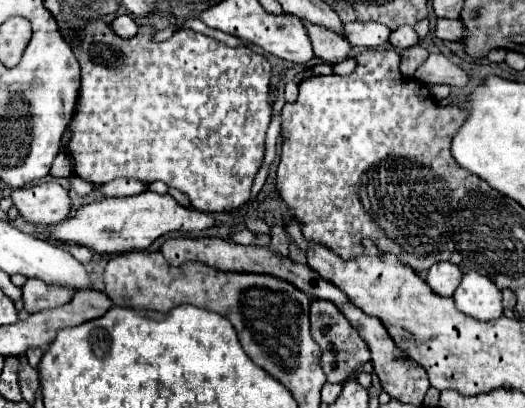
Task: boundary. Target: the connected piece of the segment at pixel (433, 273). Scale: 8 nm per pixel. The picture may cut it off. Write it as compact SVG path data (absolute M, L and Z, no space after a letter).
M436 263L428 269L426 283L442 297L452 297L462 281L462 271L454 263Z

